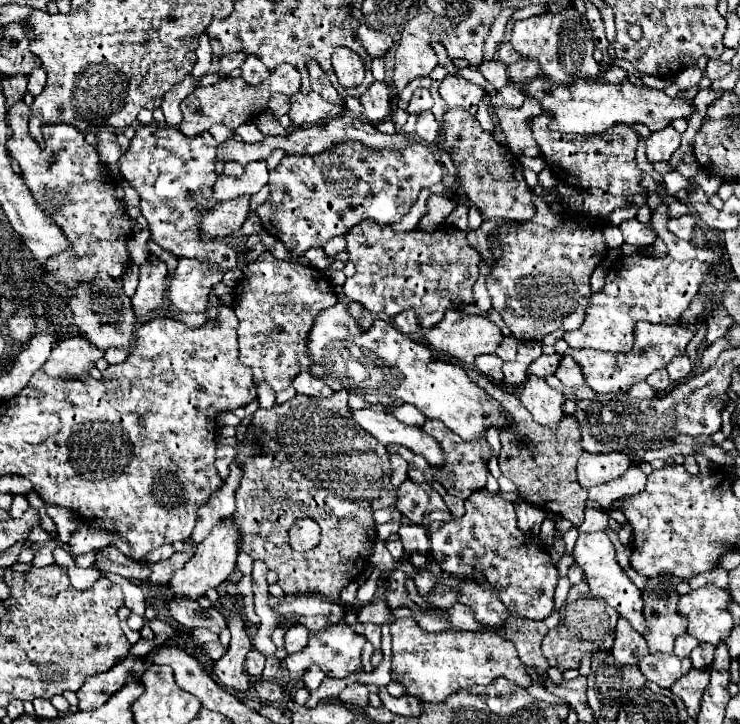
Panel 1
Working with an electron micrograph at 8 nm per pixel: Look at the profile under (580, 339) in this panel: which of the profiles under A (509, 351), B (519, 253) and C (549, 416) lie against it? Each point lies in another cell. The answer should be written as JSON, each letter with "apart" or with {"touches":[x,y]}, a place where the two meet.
{"A":"apart","B":{"touches":[584,316]},"C":"apart"}

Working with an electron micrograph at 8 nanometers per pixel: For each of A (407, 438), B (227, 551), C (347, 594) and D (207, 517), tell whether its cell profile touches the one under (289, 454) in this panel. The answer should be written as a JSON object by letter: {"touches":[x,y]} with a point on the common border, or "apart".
{"A":{"touches":[366,431]},"B":{"touches":[238,529]},"C":{"touches":[345,586]},"D":{"touches":[239,484]}}

